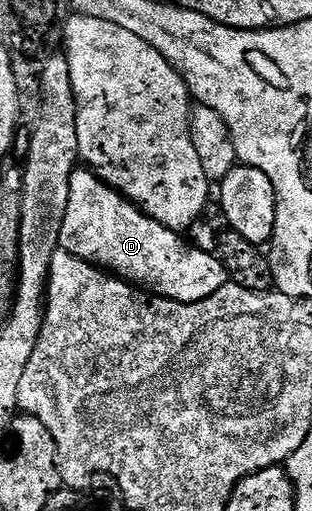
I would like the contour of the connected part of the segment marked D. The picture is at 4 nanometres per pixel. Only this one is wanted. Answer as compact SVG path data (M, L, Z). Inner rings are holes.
M78 168L75 169L73 174L71 174L70 191L68 192L68 208L64 212L64 220L62 221L60 232L58 233L58 246L61 247L61 249L66 250L72 256L76 256L80 260L89 262L90 265L99 267L115 276L117 276L119 272L126 272L126 278L127 276L134 276L134 281L136 281L137 278L140 278L140 280L146 280L146 283L142 285L141 289L159 298L171 298L173 302L199 302L208 296L212 296L221 288L221 286L227 285L228 279L226 276L226 270L213 253L205 254L204 251L197 250L194 246L189 246L189 244L182 238L185 237L183 237L179 231L170 230L164 224L157 222L155 218L150 218L147 214L143 214L135 203L123 198L117 190L111 190L101 178L92 173L89 169Z

